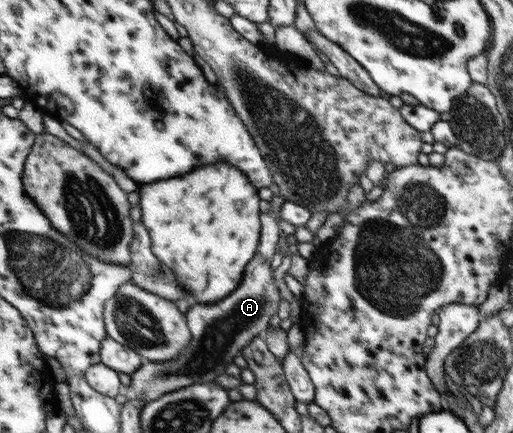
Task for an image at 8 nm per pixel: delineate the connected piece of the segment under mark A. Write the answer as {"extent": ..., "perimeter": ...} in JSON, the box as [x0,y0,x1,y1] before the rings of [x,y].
{"extent":[123,255,281,403],"perimeter":[[[255,255],[247,265],[245,265],[244,273],[242,274],[242,279],[240,280],[240,284],[237,285],[237,289],[233,290],[233,293],[230,293],[229,296],[224,297],[224,299],[221,299],[219,301],[215,301],[215,304],[201,304],[201,305],[193,305],[193,309],[188,312],[186,315],[186,318],[188,319],[188,326],[190,327],[192,334],[193,334],[193,341],[192,345],[188,347],[184,353],[185,357],[181,357],[181,355],[174,359],[173,361],[145,361],[144,364],[137,370],[135,370],[135,373],[133,373],[133,376],[130,377],[131,384],[127,388],[123,388],[123,393],[127,399],[126,402],[129,400],[145,400],[147,403],[155,401],[156,399],[159,399],[160,397],[163,397],[165,394],[171,394],[172,392],[178,391],[179,389],[182,389],[183,387],[189,387],[191,385],[194,385],[195,383],[199,384],[201,381],[213,381],[215,378],[217,378],[219,375],[222,375],[228,370],[228,366],[232,364],[232,359],[235,357],[235,355],[238,355],[240,351],[244,348],[244,345],[247,345],[251,339],[253,339],[255,336],[262,335],[269,325],[269,320],[271,317],[273,317],[275,314],[277,314],[277,306],[279,305],[279,301],[281,301],[281,297],[279,296],[279,291],[277,288],[275,288],[275,285],[273,285],[273,279],[271,279],[271,267],[269,267],[269,261],[265,261],[261,255]]]}

